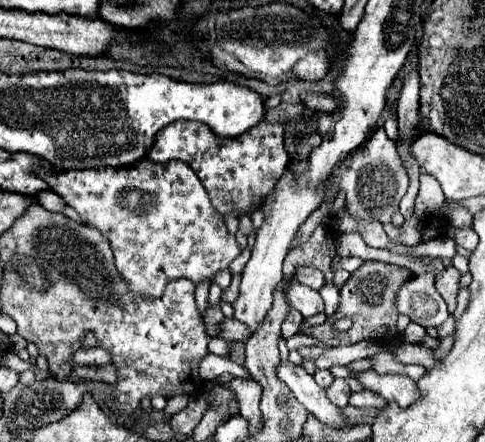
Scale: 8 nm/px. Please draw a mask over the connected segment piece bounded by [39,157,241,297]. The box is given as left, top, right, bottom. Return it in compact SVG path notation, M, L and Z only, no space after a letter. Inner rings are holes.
M143 157L135 165L129 167L93 167L93 169L71 169L71 171L57 171L55 173L43 173L39 169L39 177L47 179L51 189L61 195L61 199L73 207L83 223L89 227L99 229L113 249L115 267L119 271L119 277L127 283L127 287L133 293L139 293L141 297L163 297L165 285L173 279L189 279L195 285L203 281L213 281L217 271L229 269L231 261L241 253L235 235L231 235L223 223L223 217L215 213L215 207L209 201L209 195L205 187L201 185L199 177L193 173L193 169L185 161L165 161L155 163L149 161L149 157ZM131 191L139 191L141 195L147 195L147 199L141 203L145 211L131 211L127 207L127 195Z

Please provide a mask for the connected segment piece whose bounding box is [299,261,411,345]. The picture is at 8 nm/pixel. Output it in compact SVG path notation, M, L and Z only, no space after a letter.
M367 261L341 287L341 301L339 301L339 307L333 313L333 317L327 317L327 321L323 325L317 325L317 327L309 327L309 325L301 323L299 333L311 335L311 337L327 343L327 339L337 337L333 323L337 319L349 317L349 319L353 319L353 327L349 331L339 331L339 345L353 345L353 343L359 343L363 339L381 339L381 341L393 339L397 335L395 323L397 323L397 315L399 315L395 309L395 299L397 299L397 291L401 289L401 285L407 279L411 279L411 271L407 271L403 267L381 263L381 261Z

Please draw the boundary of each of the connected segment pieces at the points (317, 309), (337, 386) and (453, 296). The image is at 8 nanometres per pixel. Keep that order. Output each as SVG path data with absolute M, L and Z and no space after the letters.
M293 281L293 283L287 287L285 295L287 295L289 305L295 307L305 319L307 319L307 317L313 317L313 315L317 315L317 313L321 313L321 311L325 309L319 291L311 289L311 287L307 287L307 285L299 283L299 281Z
M335 379L325 391L327 391L329 401L337 407L345 407L347 401L349 401L349 395L351 395L351 389L349 389L345 379Z
M445 267L437 273L435 277L435 287L441 293L441 297L445 299L449 311L453 313L457 307L457 291L459 291L459 279L461 273L455 267Z

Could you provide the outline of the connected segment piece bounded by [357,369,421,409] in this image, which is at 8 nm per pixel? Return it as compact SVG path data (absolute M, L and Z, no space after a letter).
M367 369L357 373L357 381L385 401L395 401L401 409L413 405L421 397L417 383L405 375L377 375L373 369Z

